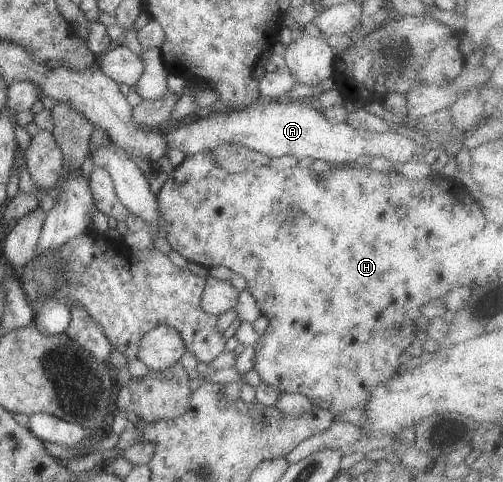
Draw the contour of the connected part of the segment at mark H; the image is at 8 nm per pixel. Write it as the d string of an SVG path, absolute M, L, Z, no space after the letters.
M201 151L200 153L194 155L187 155L182 163L177 165L173 172L170 173L170 177L166 180L166 183L162 186L162 189L157 193L157 198L159 201L159 208L161 209L161 214L163 215L163 233L166 235L166 239L170 242L171 249L174 249L186 257L189 262L194 262L200 264L201 266L212 268L218 267L219 265L224 265L228 269L232 269L233 273L240 273L242 277L245 277L247 281L248 291L254 296L258 307L262 314L264 314L269 321L268 327L262 336L258 338L258 341L253 345L255 348L257 362L254 369L260 374L261 381L268 384L272 388L275 388L278 392L292 392L295 394L302 394L303 396L308 396L311 399L314 407L324 408L325 410L331 410L331 412L336 415L348 411L348 409L361 409L364 411L364 407L369 400L370 394L374 387L379 386L381 383L387 382L390 378L393 378L400 369L400 361L398 357L402 355L402 351L410 345L415 340L415 332L420 330L420 328L415 327L418 318L424 316L420 312L423 305L426 305L429 301L435 299L442 299L444 295L450 293L453 289L458 288L458 279L460 279L460 263L462 263L462 251L466 247L472 245L472 239L476 239L474 235L480 233L486 225L486 219L484 219L484 213L482 213L482 208L478 205L478 201L464 189L464 187L456 187L460 185L456 179L446 179L446 177L440 177L440 173L431 174L428 177L422 178L421 180L411 180L406 176L403 176L399 171L377 171L370 168L370 166L364 167L351 167L349 165L331 166L327 172L316 172L312 168L303 168L301 166L290 166L289 168L273 168L268 164L261 166L254 166L248 168L246 171L240 173L234 173L226 171L224 168L220 167L214 161L214 154L211 151Z

